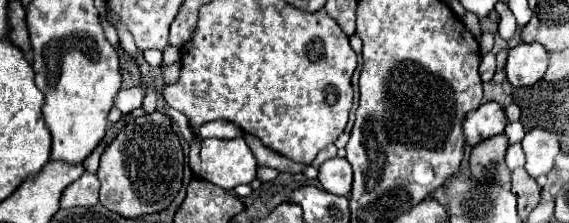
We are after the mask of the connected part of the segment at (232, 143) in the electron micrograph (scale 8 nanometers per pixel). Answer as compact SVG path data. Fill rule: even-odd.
M243 138L201 142L201 178L225 190L251 184L257 174L257 160Z

